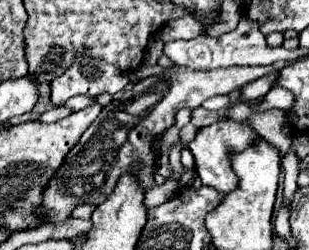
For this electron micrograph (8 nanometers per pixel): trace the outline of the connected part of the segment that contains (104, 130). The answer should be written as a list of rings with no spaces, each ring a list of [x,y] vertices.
[[[283,61],[265,67],[227,67],[213,71],[195,71],[179,65],[171,65],[163,69],[159,75],[147,77],[125,91],[113,95],[113,101],[105,105],[93,125],[81,135],[79,143],[65,157],[63,167],[49,181],[49,187],[43,193],[43,223],[65,221],[71,215],[71,209],[81,203],[99,205],[107,199],[107,193],[113,191],[119,177],[129,169],[131,161],[143,159],[145,171],[139,175],[143,189],[153,187],[153,171],[155,171],[155,155],[149,149],[149,141],[153,135],[167,131],[173,125],[175,113],[183,107],[199,107],[205,99],[215,95],[229,95],[235,89],[241,89],[249,81],[255,81],[271,71],[281,71],[285,67]]]

